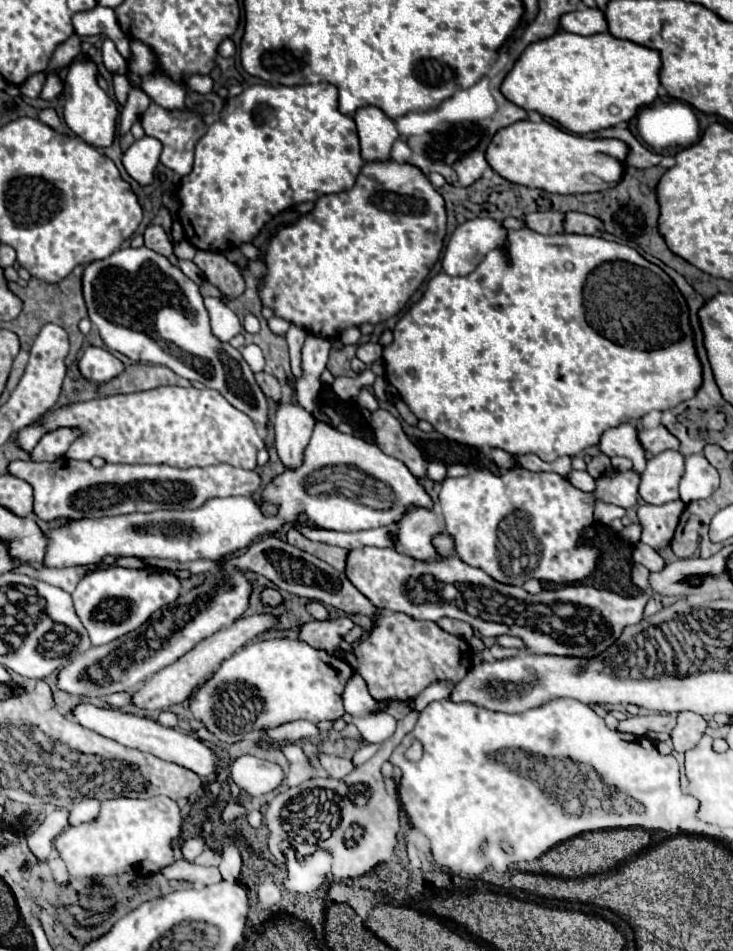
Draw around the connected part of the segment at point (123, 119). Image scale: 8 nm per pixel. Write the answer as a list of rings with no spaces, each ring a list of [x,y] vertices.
[[[132,87],[132,89],[130,89],[128,101],[126,101],[126,105],[124,105],[124,109],[122,109],[122,115],[120,115],[120,135],[122,135],[122,137],[124,137],[126,133],[130,133],[132,123],[136,123],[136,121],[140,119],[140,115],[148,109],[150,103],[152,103],[152,101],[150,101],[150,97],[148,97],[144,91],[140,91],[138,87]]]

